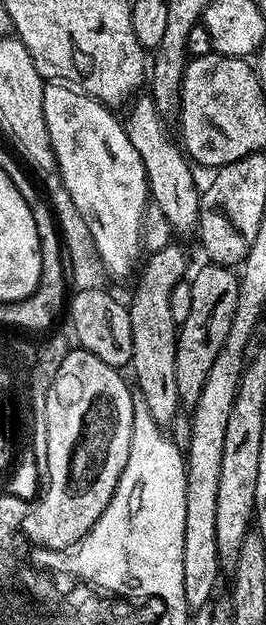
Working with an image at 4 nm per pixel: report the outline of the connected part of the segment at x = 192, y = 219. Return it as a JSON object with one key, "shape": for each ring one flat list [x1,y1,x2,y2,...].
{"shape":[[138,93,132,99,128,110,129,115,124,115,123,125,131,144,135,144,135,152,139,152,145,165,152,205,162,210,163,216,167,216,174,235,192,235,197,229,197,216,201,212,201,196,199,185,197,186,193,179,194,167,190,159,183,153,174,137,172,140,169,136,169,130,165,127,166,119,157,110,148,93]]}

